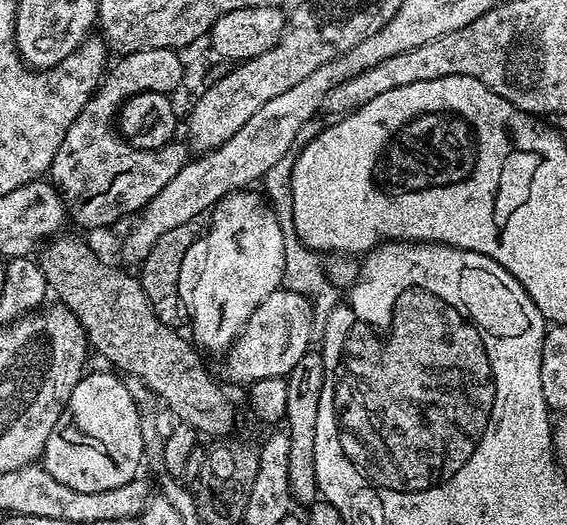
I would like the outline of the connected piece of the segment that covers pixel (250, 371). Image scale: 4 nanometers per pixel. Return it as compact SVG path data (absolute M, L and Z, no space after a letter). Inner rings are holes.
M278 290L266 298L250 314L243 330L227 349L224 372L232 384L251 386L256 380L286 377L298 360L310 351L312 340L312 308L309 297Z

